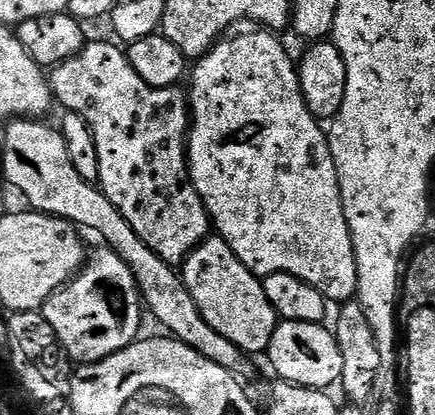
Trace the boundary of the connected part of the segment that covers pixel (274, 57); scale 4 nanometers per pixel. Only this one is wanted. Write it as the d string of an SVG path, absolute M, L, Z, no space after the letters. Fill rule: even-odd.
M248 29L245 35L233 34L221 38L212 50L191 68L192 91L190 90L190 126L188 129L188 174L192 177L193 185L198 189L202 201L208 210L208 217L215 234L227 241L232 252L257 275L263 277L274 273L286 273L314 285L324 294L325 299L336 305L343 305L356 299L358 289L358 265L354 257L352 234L346 221L346 213L342 205L342 193L338 181L338 169L334 165L332 150L328 144L328 136L321 120L310 113L300 88L300 72L294 59L288 56L286 48L280 44L281 36L267 29Z

